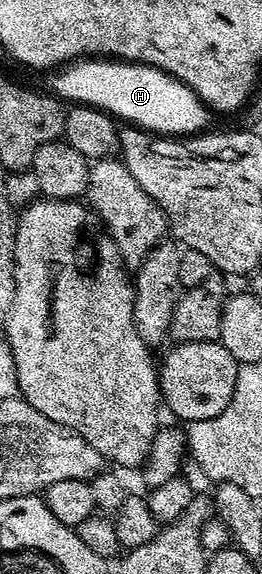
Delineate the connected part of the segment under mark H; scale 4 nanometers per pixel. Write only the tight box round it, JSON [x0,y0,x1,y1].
[52,58,210,136]

